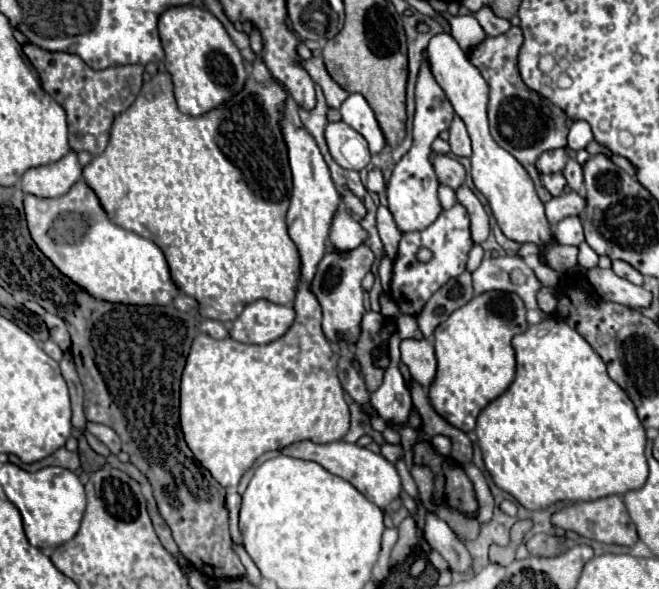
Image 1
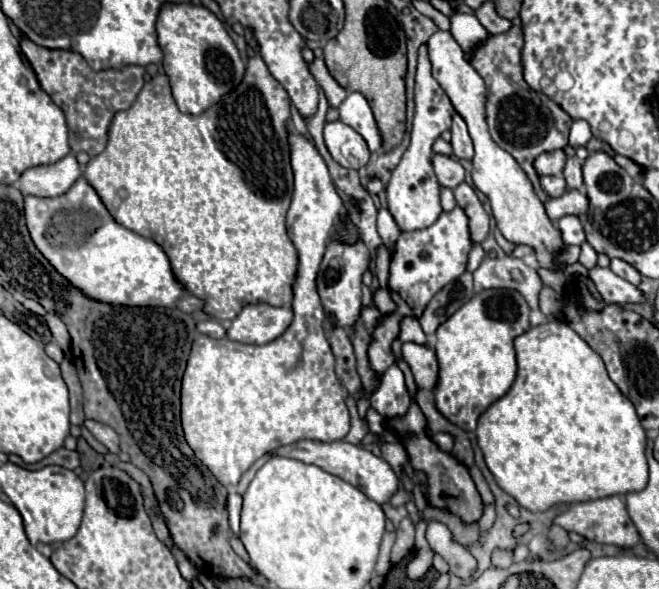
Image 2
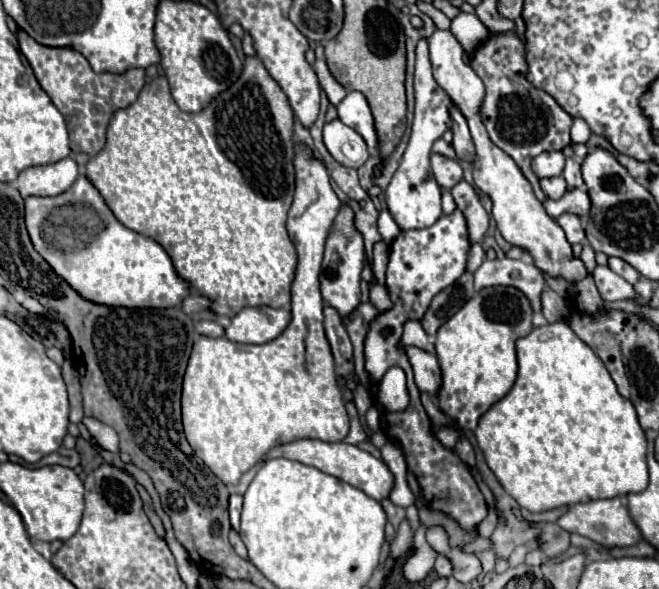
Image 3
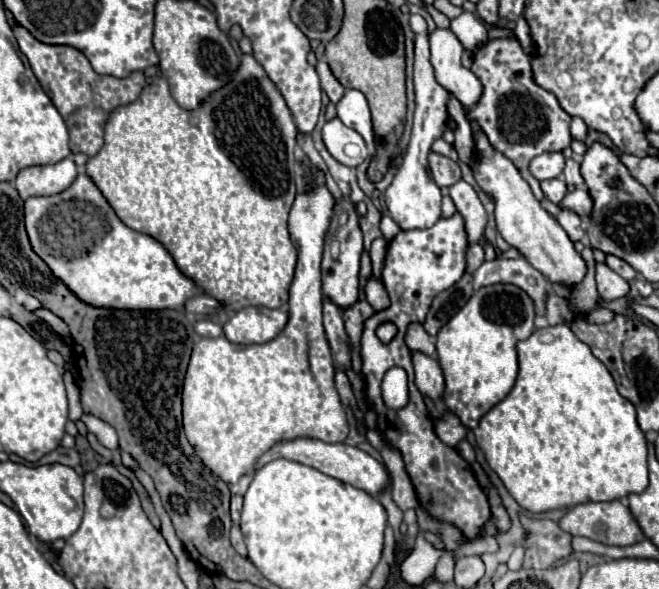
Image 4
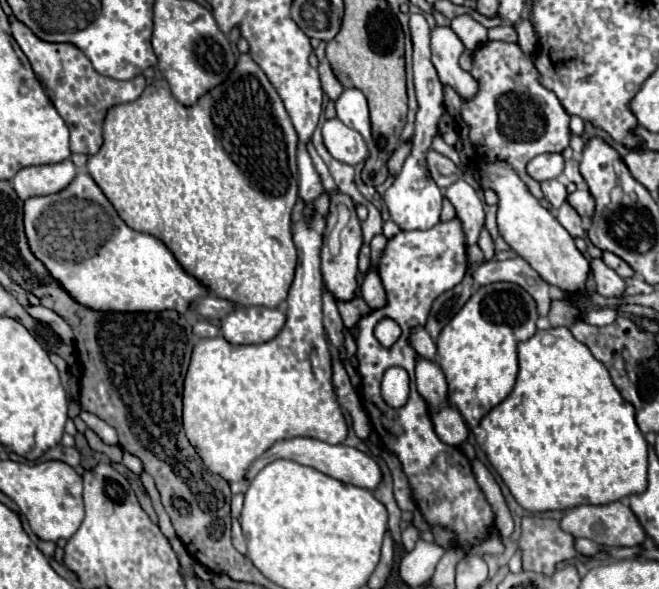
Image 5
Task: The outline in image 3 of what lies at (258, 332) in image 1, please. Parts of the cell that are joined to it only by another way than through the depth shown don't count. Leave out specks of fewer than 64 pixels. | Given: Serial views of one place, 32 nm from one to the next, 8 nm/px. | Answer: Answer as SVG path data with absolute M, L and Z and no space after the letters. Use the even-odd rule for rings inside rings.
M248 306L230 318L226 338L240 344L266 344L290 322L290 310L270 306Z

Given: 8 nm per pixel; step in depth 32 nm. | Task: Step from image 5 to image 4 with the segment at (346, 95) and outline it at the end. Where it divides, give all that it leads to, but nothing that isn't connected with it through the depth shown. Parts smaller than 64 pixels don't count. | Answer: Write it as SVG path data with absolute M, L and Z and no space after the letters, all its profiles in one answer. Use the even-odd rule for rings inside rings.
M346 90L340 102L336 104L336 110L338 110L338 118L346 126L354 128L372 146L374 142L372 118L370 118L370 110L364 94L360 90Z

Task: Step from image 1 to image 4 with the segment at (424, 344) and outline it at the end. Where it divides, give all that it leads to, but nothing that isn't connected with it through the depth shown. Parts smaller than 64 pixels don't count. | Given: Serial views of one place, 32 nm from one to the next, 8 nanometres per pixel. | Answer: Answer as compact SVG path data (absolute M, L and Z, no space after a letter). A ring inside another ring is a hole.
M412 352L414 370L416 370L416 386L422 396L430 400L442 402L444 400L444 376L436 358L430 358L420 352Z

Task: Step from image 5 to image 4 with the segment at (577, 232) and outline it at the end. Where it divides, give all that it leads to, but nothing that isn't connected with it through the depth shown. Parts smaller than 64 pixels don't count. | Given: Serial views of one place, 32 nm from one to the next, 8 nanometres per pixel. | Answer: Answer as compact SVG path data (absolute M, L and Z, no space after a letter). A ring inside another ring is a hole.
M562 208L560 214L556 216L556 220L568 232L568 236L570 236L572 242L584 240L584 230L580 228L580 216L576 216L576 212L568 212L568 208Z

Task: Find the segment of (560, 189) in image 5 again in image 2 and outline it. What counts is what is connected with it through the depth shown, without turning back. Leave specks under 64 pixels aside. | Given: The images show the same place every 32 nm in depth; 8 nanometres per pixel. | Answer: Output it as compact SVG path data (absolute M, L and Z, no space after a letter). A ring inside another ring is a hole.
M558 174L558 176L542 176L540 184L548 192L550 198L560 198L566 192L566 180L564 180L562 174Z

